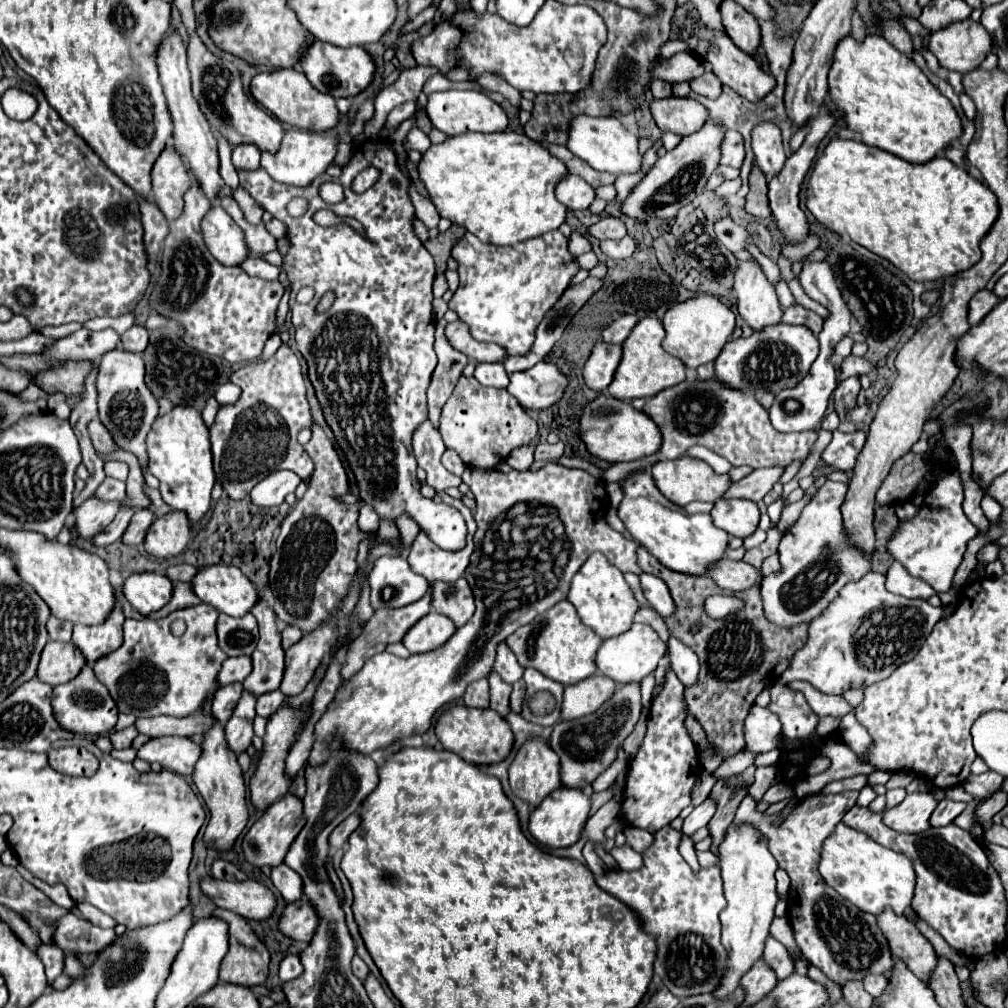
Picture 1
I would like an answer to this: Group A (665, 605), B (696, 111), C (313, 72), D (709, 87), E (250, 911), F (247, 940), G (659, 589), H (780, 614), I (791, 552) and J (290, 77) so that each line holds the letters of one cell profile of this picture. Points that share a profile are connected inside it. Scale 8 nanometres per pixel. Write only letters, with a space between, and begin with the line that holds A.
A G
B
C
D
E
F
H I
J

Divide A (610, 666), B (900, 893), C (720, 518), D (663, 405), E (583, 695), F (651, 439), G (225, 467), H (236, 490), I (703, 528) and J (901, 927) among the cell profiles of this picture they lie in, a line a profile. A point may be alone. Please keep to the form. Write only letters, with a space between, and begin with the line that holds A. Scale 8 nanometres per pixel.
A
B
C
D
E
F
G H
I
J

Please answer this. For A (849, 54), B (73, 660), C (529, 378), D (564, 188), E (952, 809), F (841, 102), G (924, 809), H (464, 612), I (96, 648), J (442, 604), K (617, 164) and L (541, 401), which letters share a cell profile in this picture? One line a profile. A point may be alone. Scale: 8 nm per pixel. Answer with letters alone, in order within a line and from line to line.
A F
B
C L
D
E
G
H J
I
K

